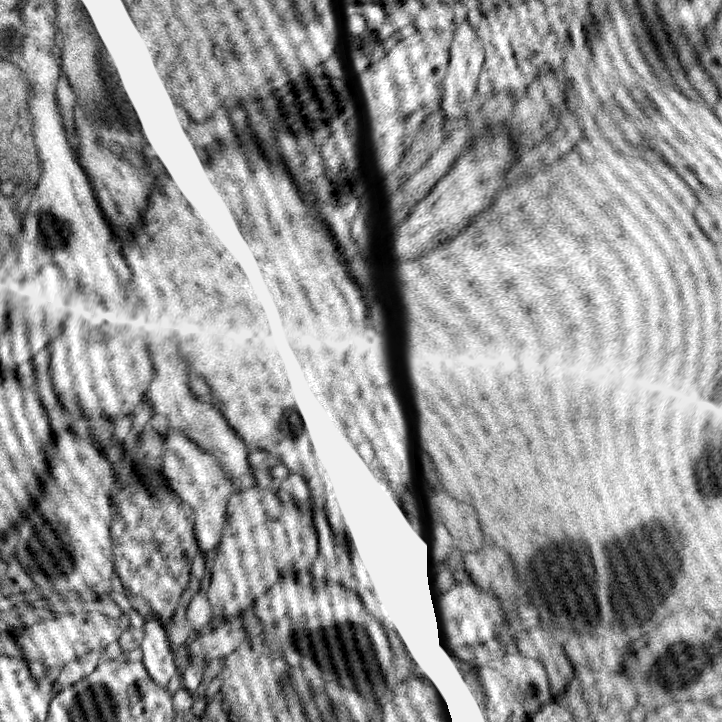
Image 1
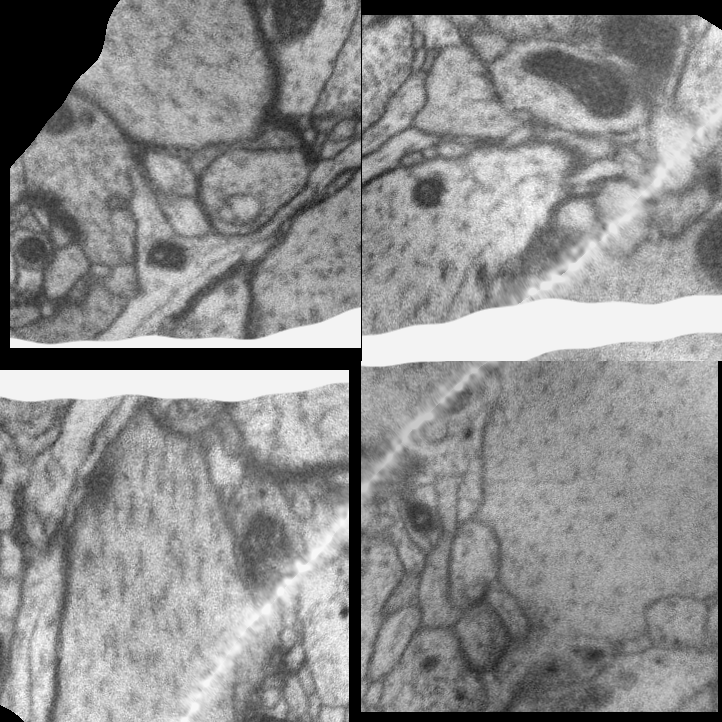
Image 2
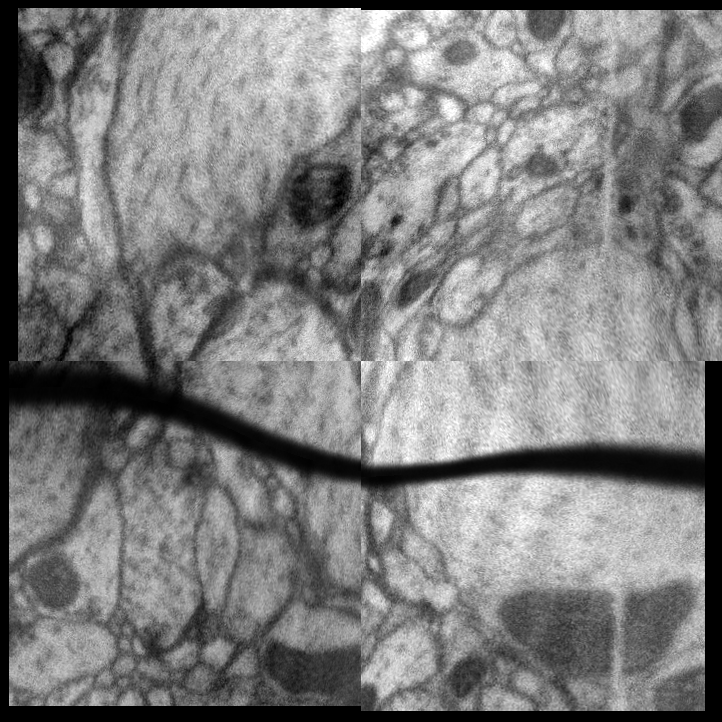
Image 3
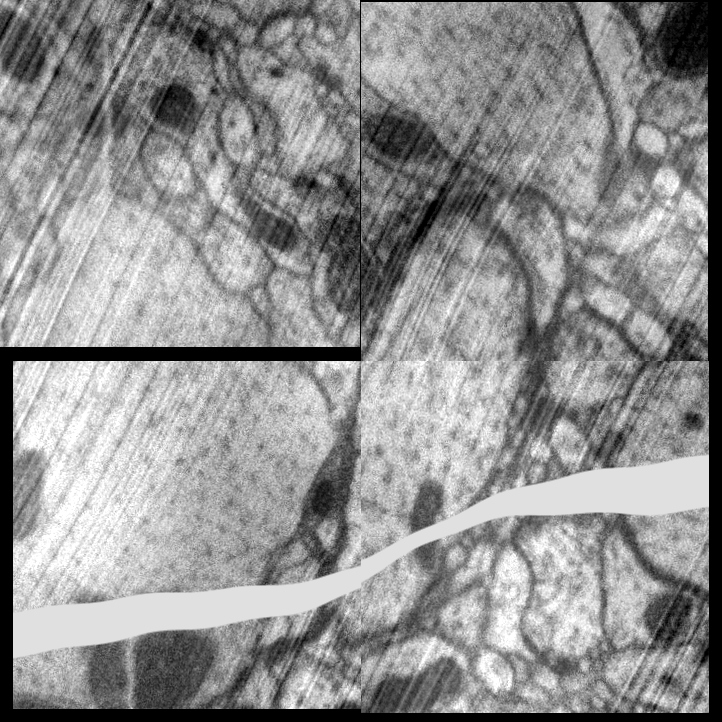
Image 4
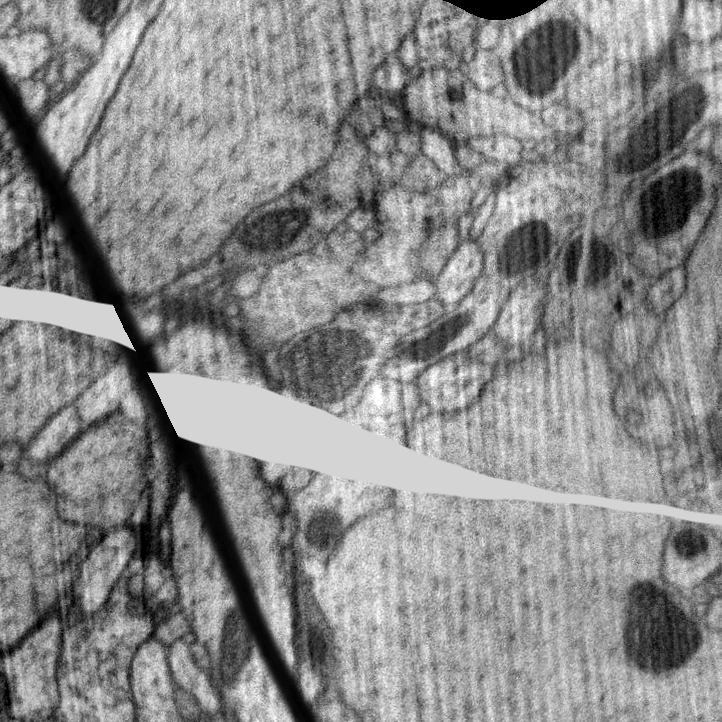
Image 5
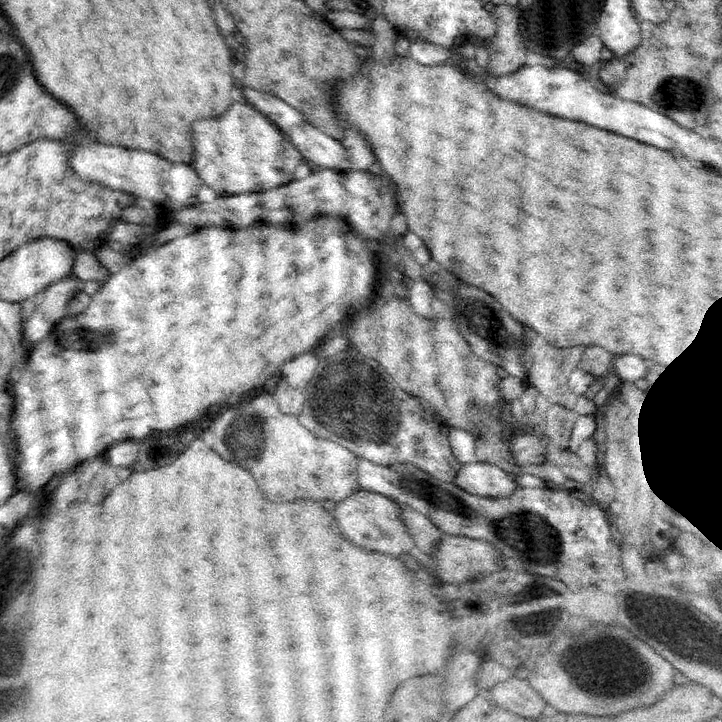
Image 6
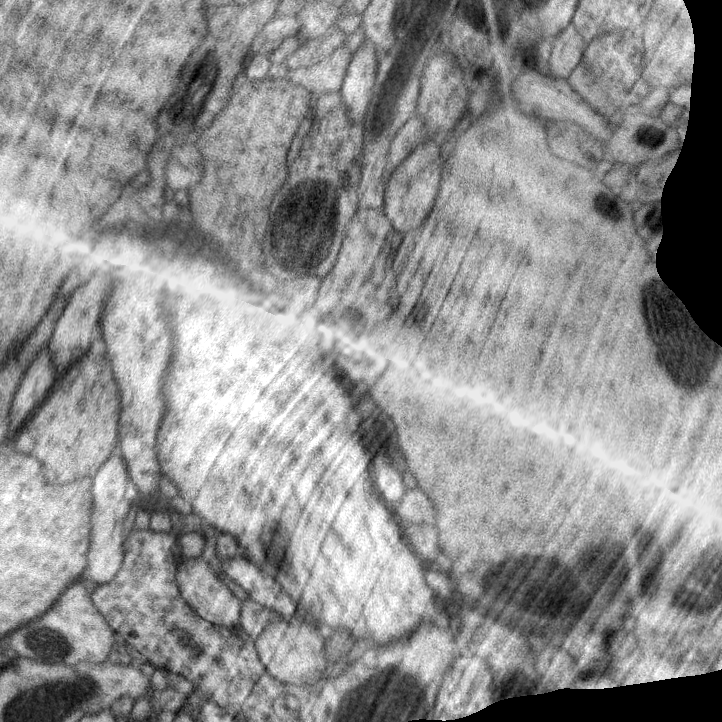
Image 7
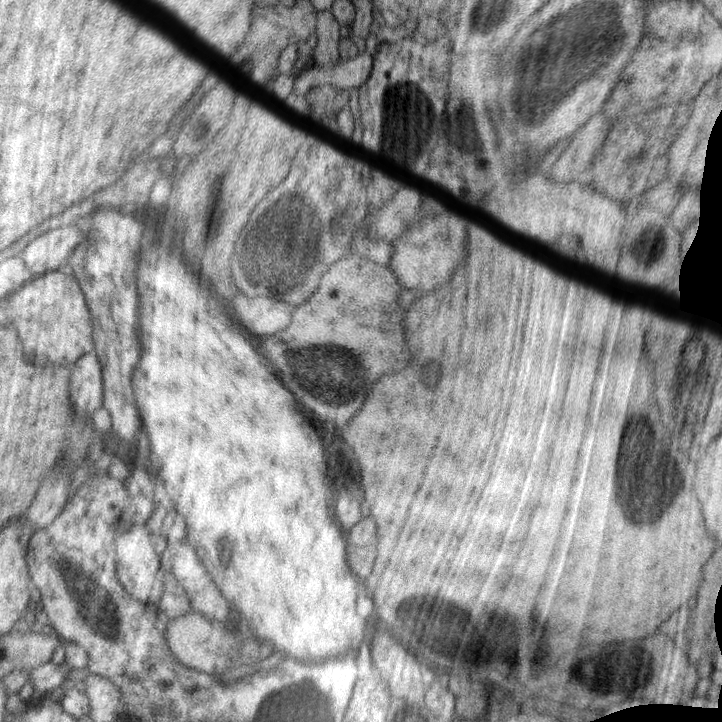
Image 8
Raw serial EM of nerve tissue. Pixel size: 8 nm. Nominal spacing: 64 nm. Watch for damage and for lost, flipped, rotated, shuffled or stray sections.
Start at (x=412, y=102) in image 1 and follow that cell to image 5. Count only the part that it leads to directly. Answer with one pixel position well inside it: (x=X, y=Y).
(x=392, y=264)

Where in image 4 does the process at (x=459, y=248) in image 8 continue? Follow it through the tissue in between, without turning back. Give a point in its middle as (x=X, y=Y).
(x=234, y=261)

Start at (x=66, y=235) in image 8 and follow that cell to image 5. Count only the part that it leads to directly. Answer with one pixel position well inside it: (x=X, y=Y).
(x=103, y=397)

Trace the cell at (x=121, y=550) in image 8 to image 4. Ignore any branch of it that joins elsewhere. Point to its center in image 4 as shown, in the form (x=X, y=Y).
(x=509, y=588)

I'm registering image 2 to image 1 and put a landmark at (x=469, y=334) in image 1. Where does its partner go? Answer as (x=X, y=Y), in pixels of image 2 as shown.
(x=559, y=481)

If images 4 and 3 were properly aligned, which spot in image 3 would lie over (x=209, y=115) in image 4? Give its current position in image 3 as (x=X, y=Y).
(x=507, y=175)

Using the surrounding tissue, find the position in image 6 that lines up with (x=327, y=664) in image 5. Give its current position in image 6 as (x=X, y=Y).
(x=142, y=470)

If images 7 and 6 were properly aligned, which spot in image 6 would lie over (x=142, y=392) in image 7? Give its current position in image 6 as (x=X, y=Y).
(x=262, y=213)

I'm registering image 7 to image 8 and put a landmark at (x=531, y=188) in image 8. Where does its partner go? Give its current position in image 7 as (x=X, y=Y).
(x=526, y=78)

